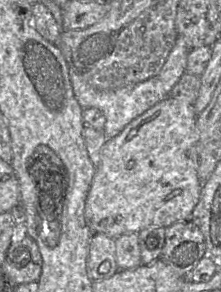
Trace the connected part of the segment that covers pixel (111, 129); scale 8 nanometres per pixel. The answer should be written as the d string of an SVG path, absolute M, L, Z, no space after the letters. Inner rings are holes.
M68 64L74 96L81 108L94 107L102 111L105 116L103 131L107 139L117 136L133 119L143 114L158 102L165 99L165 92L157 76L145 81L130 84L112 90L98 90L91 86L73 65Z

